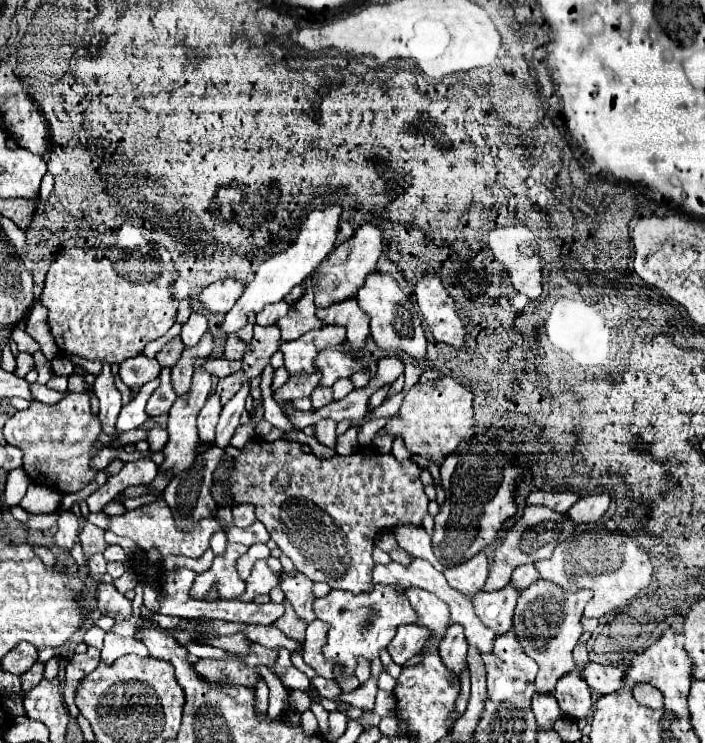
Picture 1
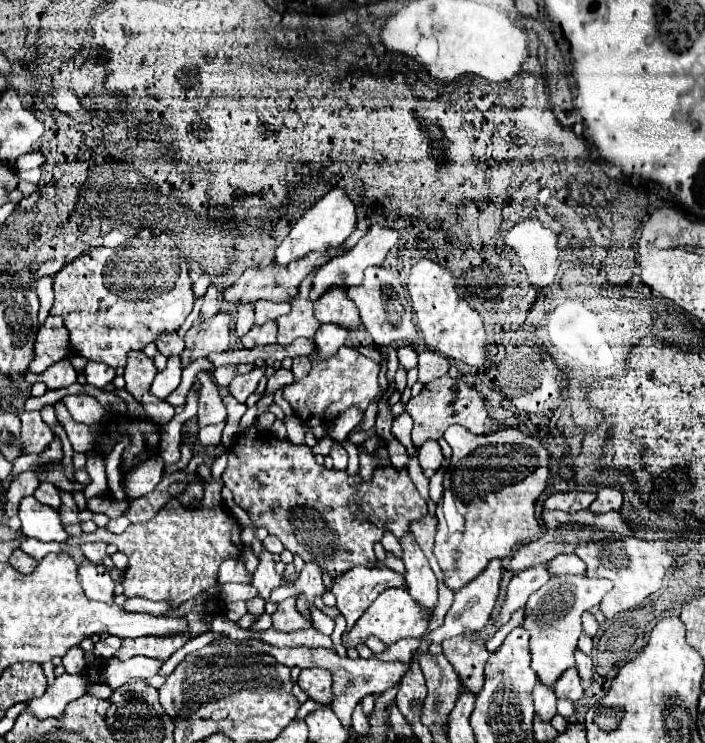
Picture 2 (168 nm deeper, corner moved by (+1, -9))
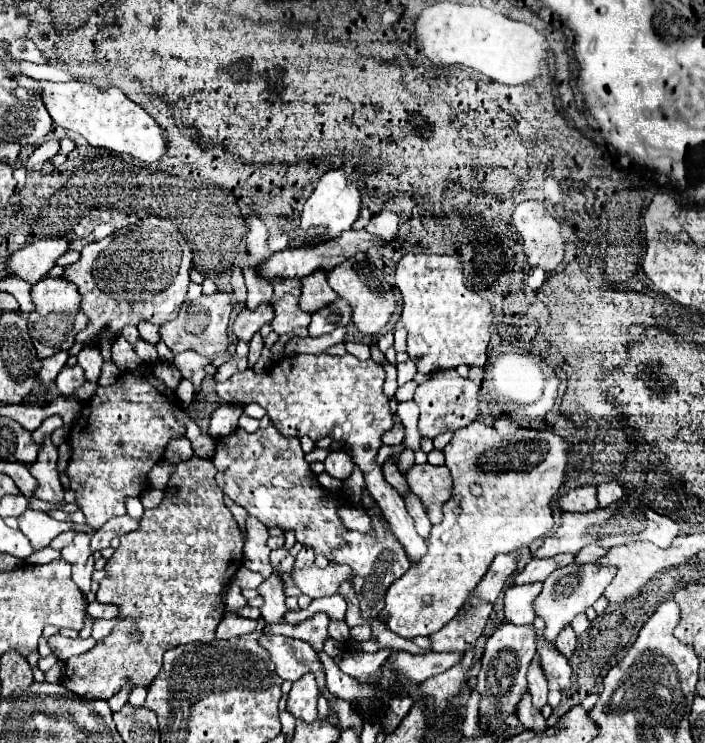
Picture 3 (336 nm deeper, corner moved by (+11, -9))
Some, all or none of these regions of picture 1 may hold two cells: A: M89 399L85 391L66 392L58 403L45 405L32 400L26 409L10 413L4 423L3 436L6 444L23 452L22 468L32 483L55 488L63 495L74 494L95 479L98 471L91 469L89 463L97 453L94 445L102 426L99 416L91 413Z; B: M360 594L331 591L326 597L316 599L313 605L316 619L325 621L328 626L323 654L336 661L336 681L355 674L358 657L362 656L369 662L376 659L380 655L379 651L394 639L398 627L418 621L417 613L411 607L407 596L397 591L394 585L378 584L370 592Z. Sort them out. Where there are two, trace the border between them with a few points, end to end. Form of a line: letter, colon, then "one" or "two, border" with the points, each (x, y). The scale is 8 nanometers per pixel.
A: one
B: one

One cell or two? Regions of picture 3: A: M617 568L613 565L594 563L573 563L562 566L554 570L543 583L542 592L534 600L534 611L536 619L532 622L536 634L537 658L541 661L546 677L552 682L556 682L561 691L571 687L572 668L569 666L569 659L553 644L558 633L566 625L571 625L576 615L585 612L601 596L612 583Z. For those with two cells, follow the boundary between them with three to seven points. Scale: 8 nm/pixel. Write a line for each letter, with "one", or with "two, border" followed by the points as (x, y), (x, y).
A: two, border (537, 617), (540, 617), (545, 623), (543, 636), (552, 641)

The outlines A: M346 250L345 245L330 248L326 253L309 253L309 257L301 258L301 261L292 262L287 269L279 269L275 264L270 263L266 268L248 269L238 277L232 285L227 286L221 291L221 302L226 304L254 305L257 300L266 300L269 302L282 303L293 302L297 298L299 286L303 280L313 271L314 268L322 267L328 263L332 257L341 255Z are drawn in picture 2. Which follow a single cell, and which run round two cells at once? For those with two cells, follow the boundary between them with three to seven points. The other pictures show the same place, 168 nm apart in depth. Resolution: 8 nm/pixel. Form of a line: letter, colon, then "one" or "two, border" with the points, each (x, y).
A: one

